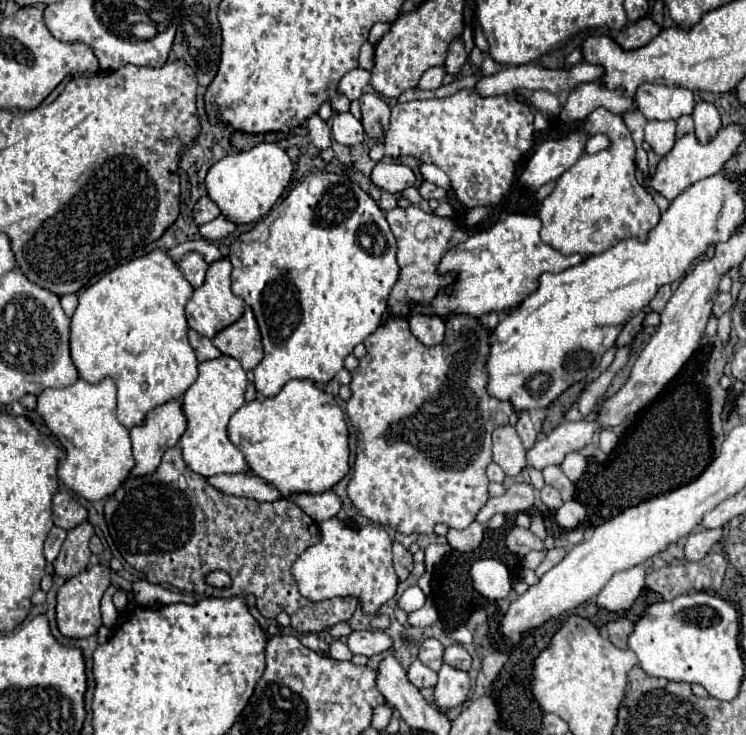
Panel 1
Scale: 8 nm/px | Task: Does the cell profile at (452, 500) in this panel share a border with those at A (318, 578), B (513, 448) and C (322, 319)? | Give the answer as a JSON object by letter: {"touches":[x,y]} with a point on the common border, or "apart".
{"A":{"touches":[378,524]},"B":{"touches":[491,439]},"C":{"touches":[396,261]}}

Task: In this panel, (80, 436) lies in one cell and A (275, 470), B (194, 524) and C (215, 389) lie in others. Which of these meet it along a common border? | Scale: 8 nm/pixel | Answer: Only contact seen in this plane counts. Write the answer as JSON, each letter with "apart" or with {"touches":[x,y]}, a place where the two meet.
{"A":"apart","B":{"touches":[116,490]},"C":"apart"}

